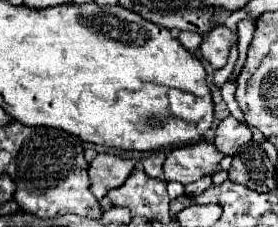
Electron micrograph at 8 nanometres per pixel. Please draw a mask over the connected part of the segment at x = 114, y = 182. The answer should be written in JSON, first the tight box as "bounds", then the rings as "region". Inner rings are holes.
{"bounds":[89,153,137,211],"region":[[[99,153],[93,163],[89,165],[89,179],[91,179],[91,193],[101,203],[103,211],[111,209],[111,201],[107,199],[107,191],[121,187],[125,179],[131,175],[137,159],[125,159],[109,153]]]}

